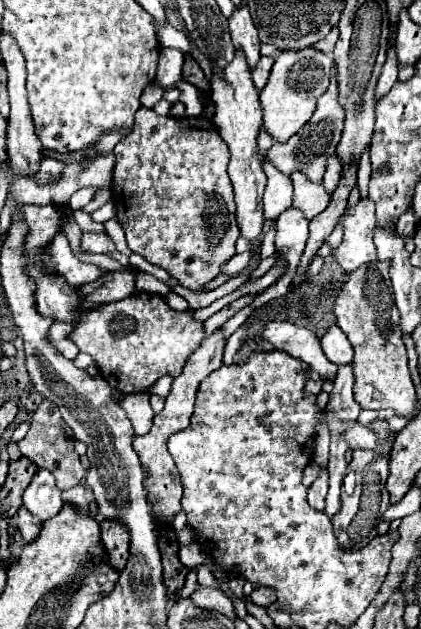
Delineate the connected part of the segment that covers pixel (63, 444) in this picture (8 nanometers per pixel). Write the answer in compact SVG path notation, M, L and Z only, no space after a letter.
M43 400L39 404L39 408L35 410L35 416L31 420L31 428L29 428L27 436L19 442L19 450L23 456L31 458L39 468L47 468L55 476L57 486L61 490L67 490L67 488L79 484L85 476L85 468L81 466L79 456L73 450L73 442L75 442L75 436L71 434L71 428L63 422L59 408L53 402Z

